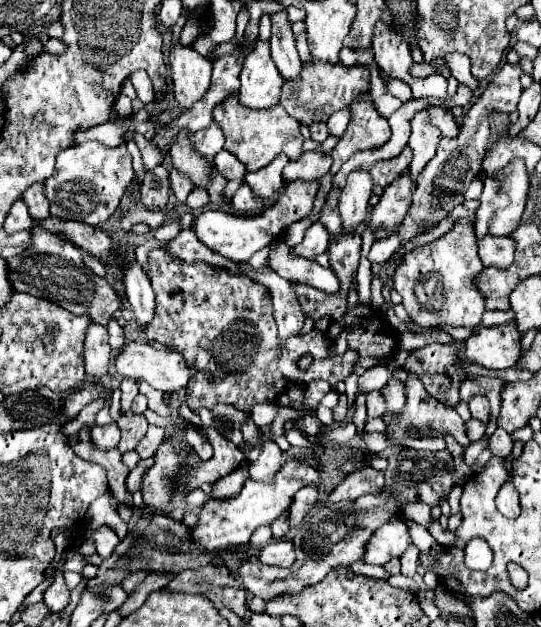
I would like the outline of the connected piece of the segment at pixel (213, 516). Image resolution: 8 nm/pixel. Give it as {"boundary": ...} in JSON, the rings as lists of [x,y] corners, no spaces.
{"boundary":[[[289,459],[285,467],[277,471],[273,483],[257,483],[247,479],[239,497],[229,501],[209,499],[203,505],[201,513],[197,515],[197,525],[189,527],[191,541],[203,553],[219,551],[231,545],[245,545],[259,525],[269,525],[287,509],[287,505],[291,503],[291,497],[301,489],[301,485],[309,485],[315,481],[319,481],[319,471],[301,459]]]}

